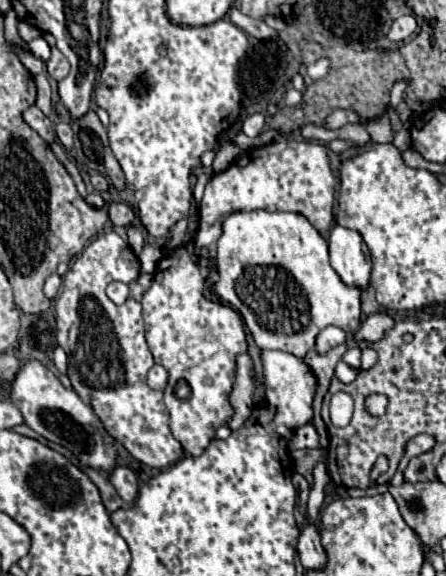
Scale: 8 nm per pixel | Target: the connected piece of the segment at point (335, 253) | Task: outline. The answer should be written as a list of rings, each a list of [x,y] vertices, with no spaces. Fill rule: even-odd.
[[[336,224],[330,230],[328,246],[330,246],[330,264],[338,272],[338,276],[350,286],[364,288],[370,280],[372,260],[370,250],[360,238],[360,234],[356,230],[348,230]]]

